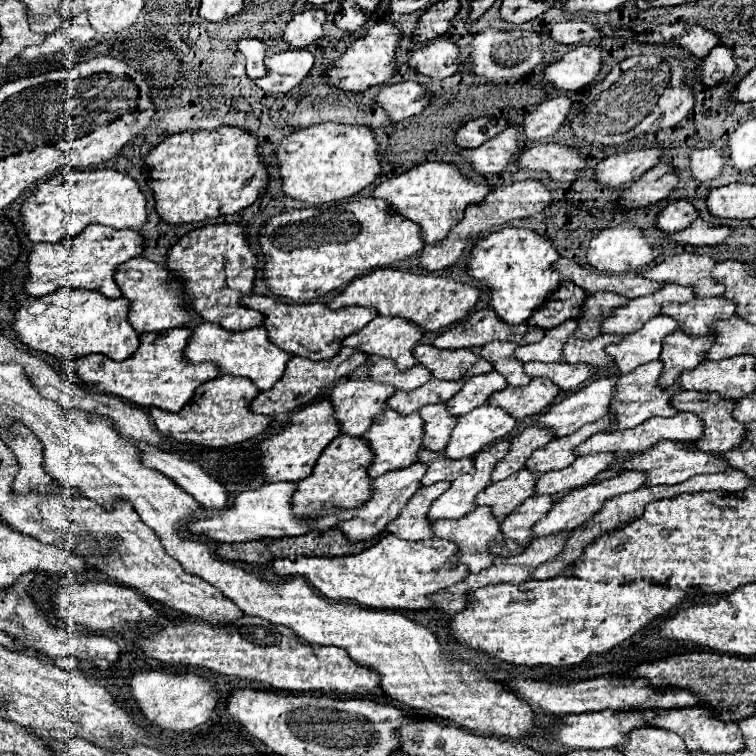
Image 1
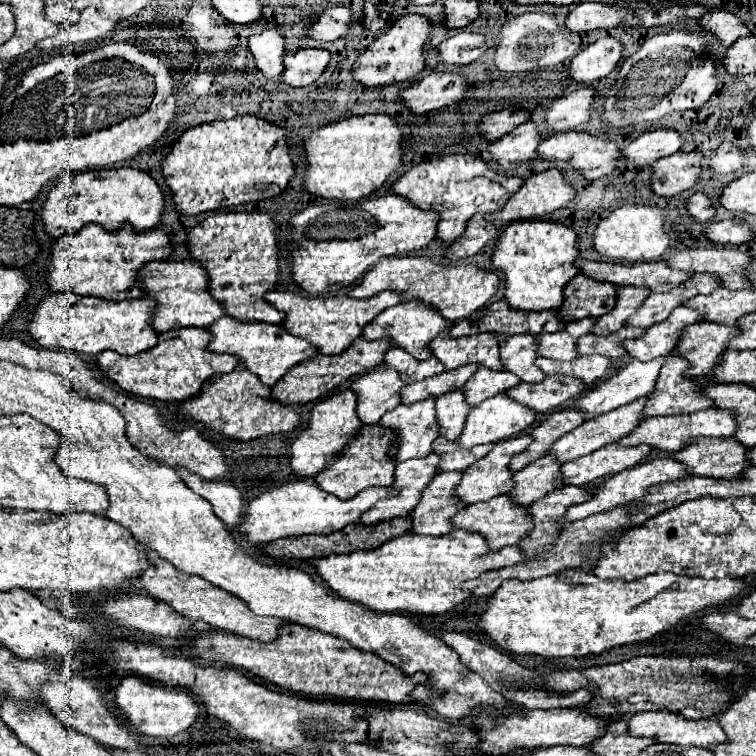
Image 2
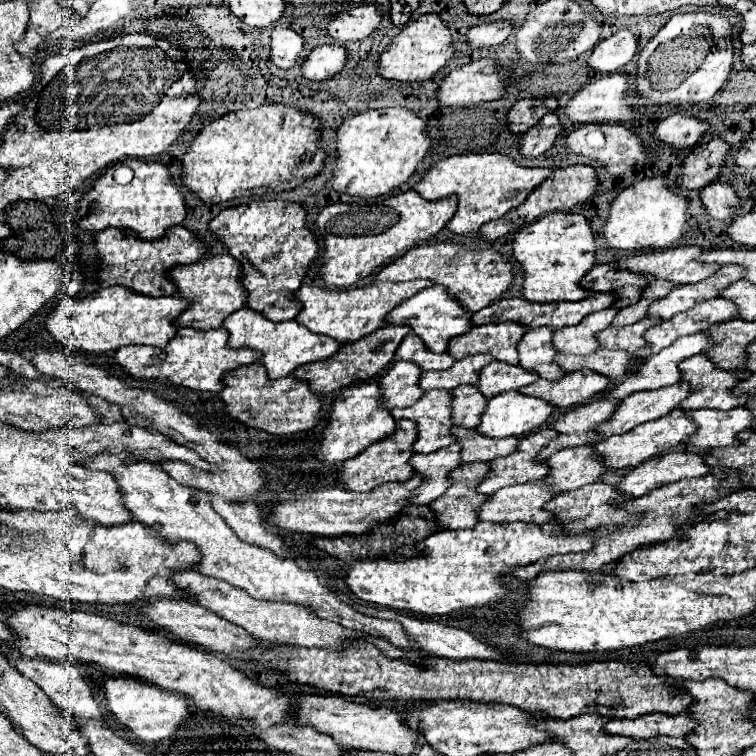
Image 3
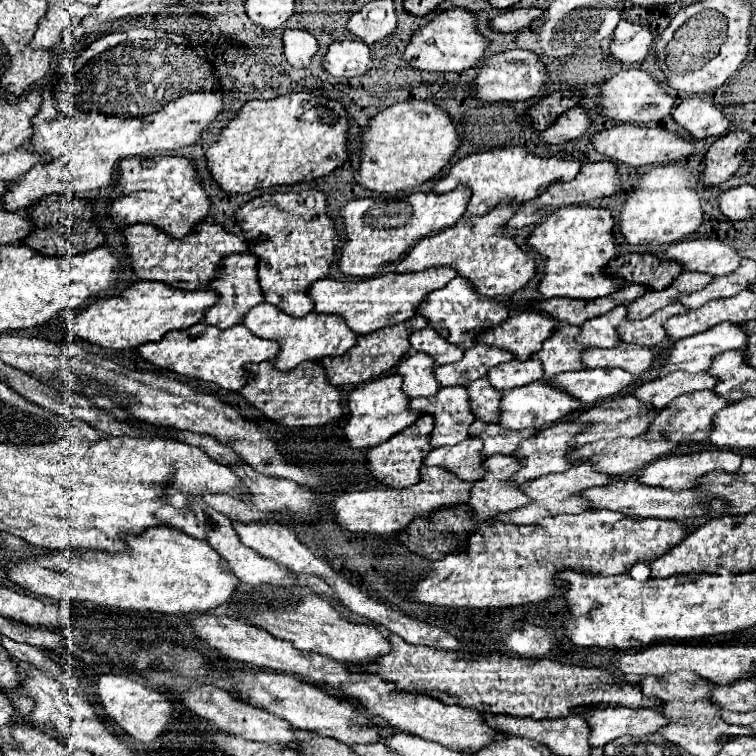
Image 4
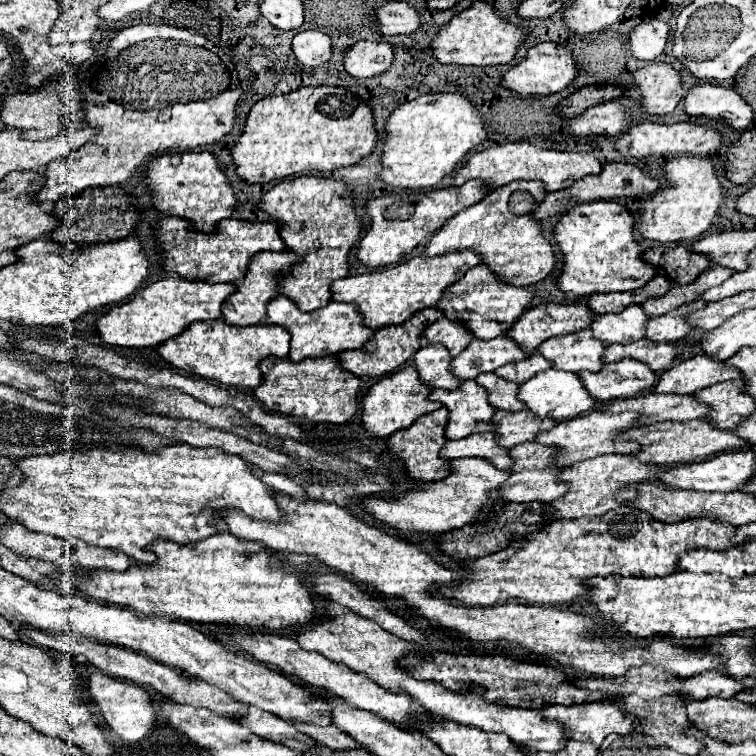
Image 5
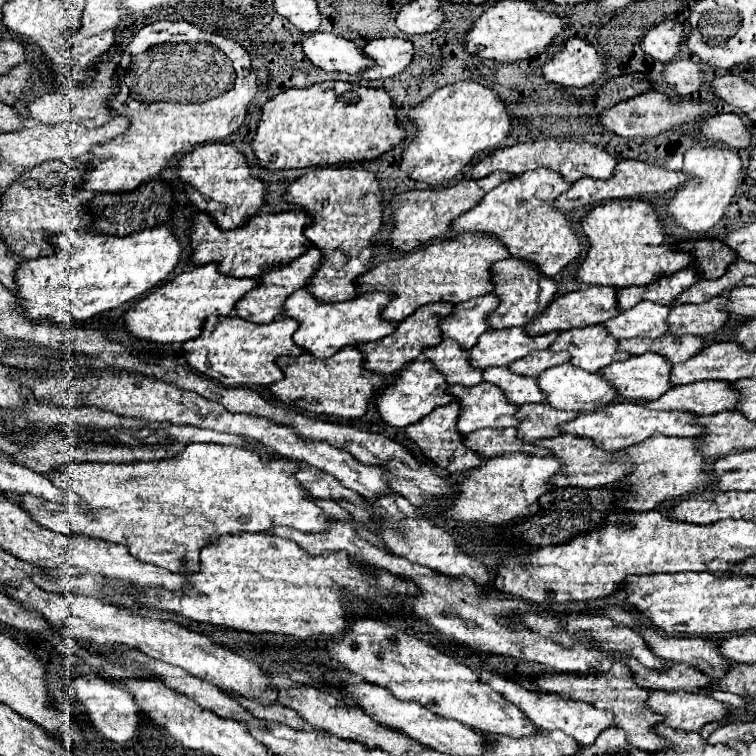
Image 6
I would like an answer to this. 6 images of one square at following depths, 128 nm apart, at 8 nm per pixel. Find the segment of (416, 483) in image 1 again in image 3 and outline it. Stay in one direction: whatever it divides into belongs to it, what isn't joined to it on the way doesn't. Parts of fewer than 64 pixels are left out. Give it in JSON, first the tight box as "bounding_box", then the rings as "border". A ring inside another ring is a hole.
{"bounding_box":[412,442,462,504],"border":[[[456,442],[448,448],[440,448],[430,454],[412,456],[412,466],[416,468],[416,472],[426,476],[426,482],[420,486],[420,492],[416,492],[416,504],[434,502],[454,484],[454,478],[450,474],[452,470],[462,466],[460,448],[462,446]]]}

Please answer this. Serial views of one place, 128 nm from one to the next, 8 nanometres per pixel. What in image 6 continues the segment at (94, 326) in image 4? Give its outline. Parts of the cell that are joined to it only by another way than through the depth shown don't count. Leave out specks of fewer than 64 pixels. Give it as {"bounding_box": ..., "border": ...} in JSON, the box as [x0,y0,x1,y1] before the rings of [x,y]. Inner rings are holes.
{"bounding_box":[124,264,258,344],"border":[[[216,264],[196,266],[192,272],[184,272],[172,278],[170,282],[162,284],[160,288],[152,290],[144,300],[140,300],[136,306],[132,306],[126,312],[124,320],[128,332],[134,338],[164,342],[164,344],[172,344],[172,342],[184,344],[202,334],[202,326],[210,314],[216,316],[234,314],[236,302],[242,300],[244,294],[254,290],[256,286],[258,286],[256,278],[226,276],[218,270]]]}

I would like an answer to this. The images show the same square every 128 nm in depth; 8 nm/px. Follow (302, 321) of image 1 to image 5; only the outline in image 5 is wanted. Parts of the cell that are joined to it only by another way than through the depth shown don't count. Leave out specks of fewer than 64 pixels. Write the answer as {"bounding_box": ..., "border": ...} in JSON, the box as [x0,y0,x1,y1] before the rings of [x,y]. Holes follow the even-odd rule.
{"bounding_box":[332,248,480,330],"border":[[[468,248],[440,256],[416,256],[392,268],[382,268],[370,274],[336,280],[332,284],[332,300],[354,302],[360,308],[360,314],[364,316],[364,324],[378,330],[390,324],[402,324],[414,312],[436,306],[436,302],[442,300],[446,290],[454,282],[458,282],[468,272],[468,268],[474,268],[476,264],[480,264],[480,256],[476,256],[476,252],[470,252]]]}

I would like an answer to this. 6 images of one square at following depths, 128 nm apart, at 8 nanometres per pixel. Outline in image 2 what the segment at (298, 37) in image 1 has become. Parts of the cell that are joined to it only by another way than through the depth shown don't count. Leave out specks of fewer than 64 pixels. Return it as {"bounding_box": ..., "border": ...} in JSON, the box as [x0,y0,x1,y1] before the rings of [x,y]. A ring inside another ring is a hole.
{"bounding_box":[310,6,352,42],"border":[[[332,6],[324,10],[318,20],[310,28],[310,36],[324,42],[334,42],[342,38],[352,24],[352,8],[350,6]]]}

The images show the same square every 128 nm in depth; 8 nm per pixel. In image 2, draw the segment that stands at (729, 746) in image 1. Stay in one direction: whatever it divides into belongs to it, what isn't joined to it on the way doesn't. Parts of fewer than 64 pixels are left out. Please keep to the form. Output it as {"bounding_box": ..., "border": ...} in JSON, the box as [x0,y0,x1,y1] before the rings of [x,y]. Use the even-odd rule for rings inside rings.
{"bounding_box":[628,712,726,748],"border":[[[638,712],[628,722],[632,736],[648,736],[658,742],[672,742],[680,746],[708,748],[712,744],[726,742],[726,734],[714,718],[688,720],[682,714],[672,712]]]}

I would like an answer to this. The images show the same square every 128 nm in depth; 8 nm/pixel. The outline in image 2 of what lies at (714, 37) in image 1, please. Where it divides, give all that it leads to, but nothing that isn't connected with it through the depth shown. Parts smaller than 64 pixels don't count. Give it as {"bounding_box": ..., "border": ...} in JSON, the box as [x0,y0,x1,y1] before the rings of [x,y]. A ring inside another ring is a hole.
{"bounding_box":[698,8,750,46],"border":[[[728,8],[707,11],[698,21],[698,25],[706,32],[714,32],[718,40],[726,46],[732,46],[736,40],[750,34],[750,28],[742,22],[742,18]]]}

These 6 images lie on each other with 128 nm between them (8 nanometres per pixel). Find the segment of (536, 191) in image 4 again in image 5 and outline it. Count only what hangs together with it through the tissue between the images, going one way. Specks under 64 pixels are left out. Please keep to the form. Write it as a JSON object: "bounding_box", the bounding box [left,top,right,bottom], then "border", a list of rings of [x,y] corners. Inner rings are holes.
{"bounding_box":[452,142,602,190],"border":[[[512,142],[512,144],[500,144],[490,146],[482,152],[476,152],[454,176],[452,186],[460,186],[472,178],[480,178],[490,184],[490,188],[498,188],[504,184],[510,184],[512,180],[542,180],[548,190],[564,190],[570,188],[572,182],[580,180],[588,174],[600,174],[602,162],[586,152],[560,152],[560,150],[544,150],[528,142]]]}

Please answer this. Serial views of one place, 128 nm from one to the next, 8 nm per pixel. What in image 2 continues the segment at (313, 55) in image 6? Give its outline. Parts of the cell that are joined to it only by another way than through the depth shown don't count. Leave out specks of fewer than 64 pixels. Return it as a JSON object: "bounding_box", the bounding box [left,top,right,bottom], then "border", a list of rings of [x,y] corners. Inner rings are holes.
{"bounding_box":[248,28,286,78],"border":[[[270,28],[264,30],[262,34],[250,36],[248,46],[256,58],[256,66],[260,72],[264,72],[270,78],[276,78],[284,72],[282,58],[286,54],[286,48],[284,48],[284,36],[278,28]]]}

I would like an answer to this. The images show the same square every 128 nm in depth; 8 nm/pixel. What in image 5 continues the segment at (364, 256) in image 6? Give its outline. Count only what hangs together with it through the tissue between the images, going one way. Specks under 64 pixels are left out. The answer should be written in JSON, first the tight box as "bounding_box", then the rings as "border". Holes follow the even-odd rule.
{"bounding_box":[260,176,362,312],"border":[[[298,176],[268,190],[260,200],[260,208],[280,222],[280,236],[286,248],[302,256],[302,264],[296,264],[280,282],[280,292],[296,300],[302,312],[324,308],[332,300],[332,282],[350,276],[348,254],[362,234],[362,218],[356,214],[354,192],[344,180]]]}

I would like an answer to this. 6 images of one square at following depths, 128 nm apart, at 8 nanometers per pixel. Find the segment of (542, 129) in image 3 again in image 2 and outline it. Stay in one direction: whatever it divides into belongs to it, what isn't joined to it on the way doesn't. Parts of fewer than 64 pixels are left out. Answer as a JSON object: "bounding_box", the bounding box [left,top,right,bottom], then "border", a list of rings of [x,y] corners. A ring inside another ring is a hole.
{"bounding_box":[490,120,542,170],"border":[[[530,120],[526,124],[520,124],[504,138],[490,144],[490,152],[494,160],[498,160],[506,170],[512,170],[528,160],[536,158],[536,148],[540,144],[542,136],[536,130],[536,122]]]}

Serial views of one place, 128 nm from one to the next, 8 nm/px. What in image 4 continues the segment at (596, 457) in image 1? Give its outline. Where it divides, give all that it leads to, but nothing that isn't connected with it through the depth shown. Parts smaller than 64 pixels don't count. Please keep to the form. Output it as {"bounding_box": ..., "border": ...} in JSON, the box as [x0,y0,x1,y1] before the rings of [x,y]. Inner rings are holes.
{"bounding_box":[644,390,732,442],"border":[[[698,390],[698,392],[690,392],[684,394],[676,400],[672,400],[672,404],[668,404],[664,410],[658,412],[650,432],[644,434],[644,438],[658,438],[658,436],[668,436],[672,440],[688,440],[688,442],[708,442],[712,428],[714,428],[714,416],[718,414],[718,410],[730,406],[732,402],[726,400],[724,396],[718,396],[714,390]]]}

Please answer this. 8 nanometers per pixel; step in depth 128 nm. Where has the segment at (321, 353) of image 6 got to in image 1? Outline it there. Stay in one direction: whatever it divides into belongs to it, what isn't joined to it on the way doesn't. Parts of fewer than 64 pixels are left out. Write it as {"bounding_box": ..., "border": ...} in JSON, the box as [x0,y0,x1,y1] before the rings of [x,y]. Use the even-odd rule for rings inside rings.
{"bounding_box":[186,322,294,390],"border":[[[206,322],[206,324],[198,324],[194,328],[194,334],[186,346],[186,358],[196,364],[206,362],[206,360],[216,362],[226,374],[246,376],[260,390],[268,390],[276,384],[276,380],[280,380],[288,360],[294,358],[294,354],[284,352],[274,342],[270,342],[264,326],[256,326],[256,328],[240,330],[240,332],[230,332],[230,330],[224,330],[220,324]]]}

